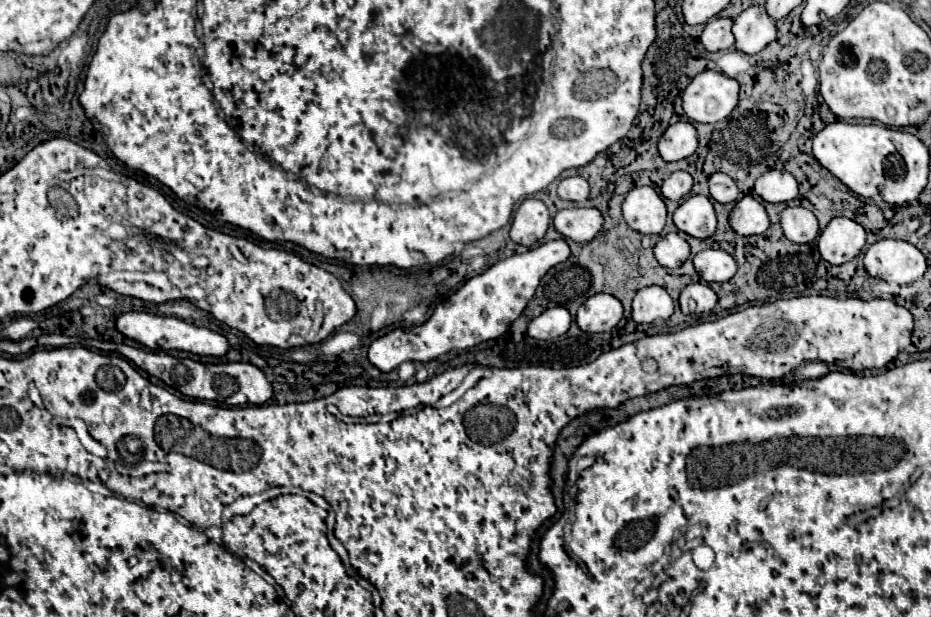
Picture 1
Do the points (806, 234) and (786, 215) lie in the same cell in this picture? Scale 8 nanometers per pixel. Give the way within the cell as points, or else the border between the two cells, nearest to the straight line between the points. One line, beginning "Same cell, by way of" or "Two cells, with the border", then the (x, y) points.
Same cell, by way of (803, 226)

